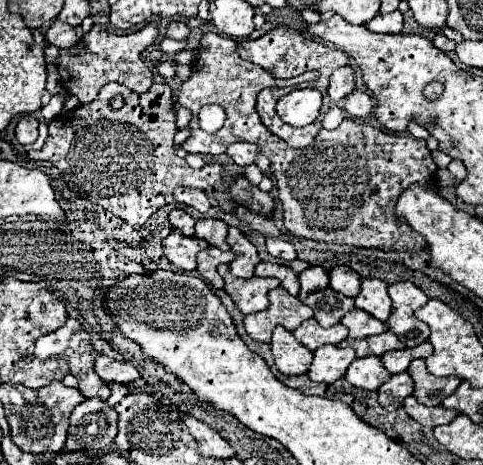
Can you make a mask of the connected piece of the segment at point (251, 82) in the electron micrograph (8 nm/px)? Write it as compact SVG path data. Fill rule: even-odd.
M207 33L201 39L203 53L195 61L193 75L183 83L179 105L191 109L191 137L181 145L191 153L219 155L235 141L259 145L259 151L269 157L271 173L277 181L279 201L283 205L285 229L295 237L305 237L325 243L347 243L357 247L375 247L383 251L421 251L427 241L417 235L409 223L395 215L395 205L401 193L415 183L437 183L437 165L431 159L427 143L411 135L383 133L371 125L361 125L345 119L337 129L321 129L311 147L295 149L269 133L255 111L255 99L265 87L292 87L319 77L317 71L305 72L290 79L276 79L259 65L237 55L237 43L217 33ZM217 103L225 109L225 125L215 133L205 133L199 127L199 111L205 105Z

